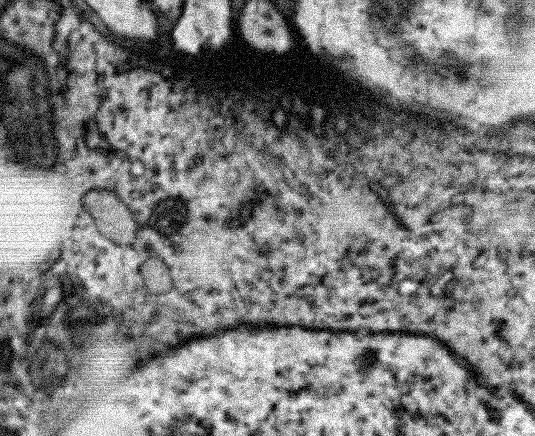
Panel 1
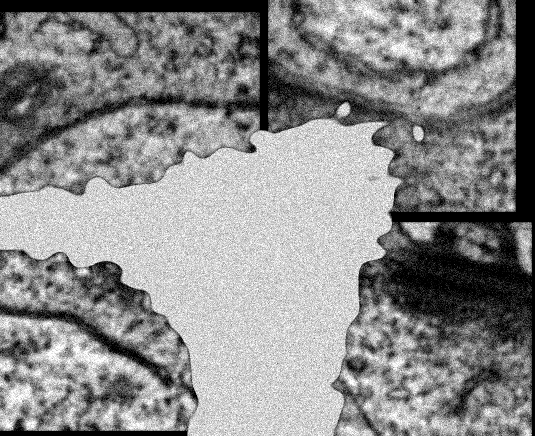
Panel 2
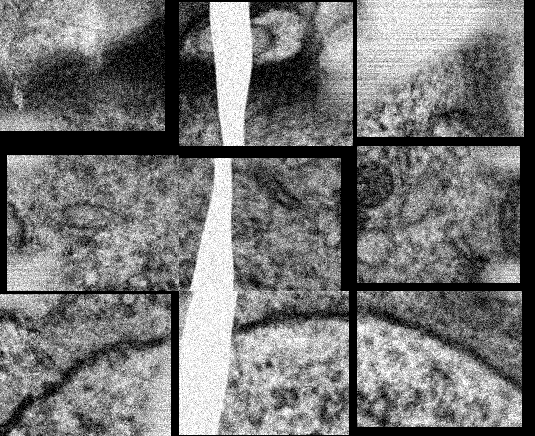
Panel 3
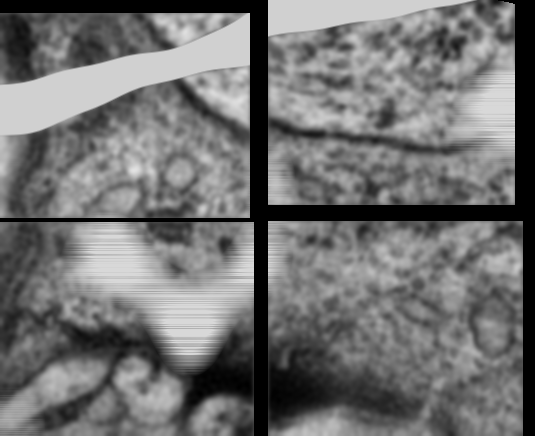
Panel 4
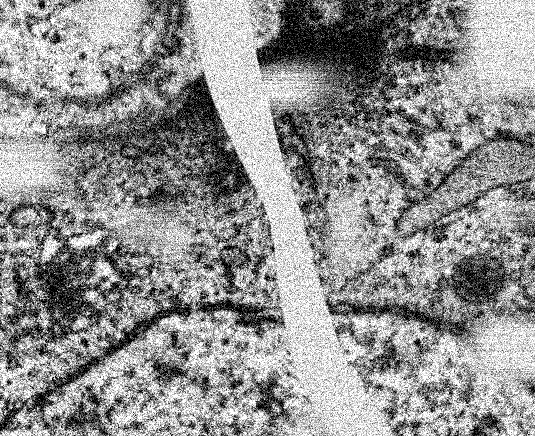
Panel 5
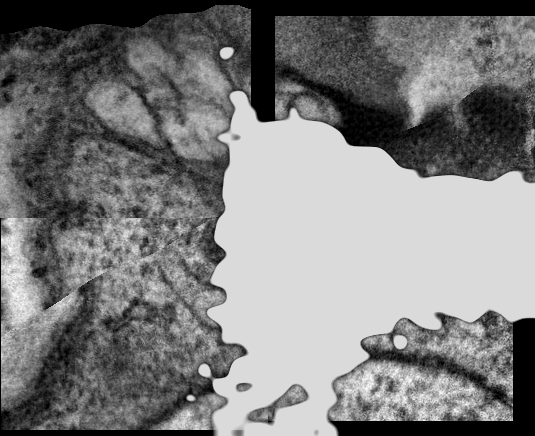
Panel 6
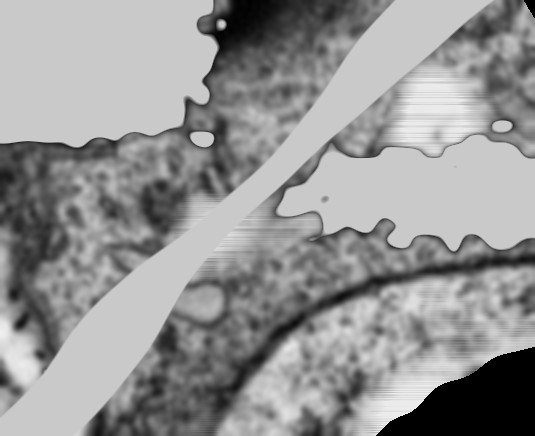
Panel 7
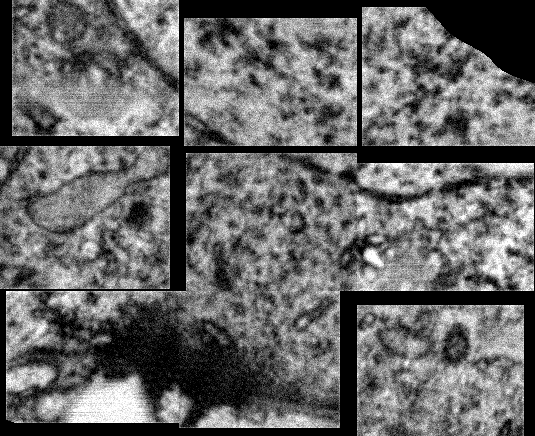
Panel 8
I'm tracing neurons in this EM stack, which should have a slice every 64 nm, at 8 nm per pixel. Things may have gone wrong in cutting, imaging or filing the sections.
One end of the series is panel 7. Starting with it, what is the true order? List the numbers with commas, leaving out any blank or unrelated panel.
7, 6, 3, 4, 1, 8, 2, 5

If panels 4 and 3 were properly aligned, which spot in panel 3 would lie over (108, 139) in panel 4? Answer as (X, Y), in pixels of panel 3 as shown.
(451, 254)

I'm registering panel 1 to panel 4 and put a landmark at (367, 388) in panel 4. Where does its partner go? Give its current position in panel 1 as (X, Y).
(417, 123)

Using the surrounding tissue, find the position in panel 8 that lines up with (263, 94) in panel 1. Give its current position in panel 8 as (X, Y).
(186, 348)

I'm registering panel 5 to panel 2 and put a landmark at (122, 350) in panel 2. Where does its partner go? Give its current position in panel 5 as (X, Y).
(98, 362)

